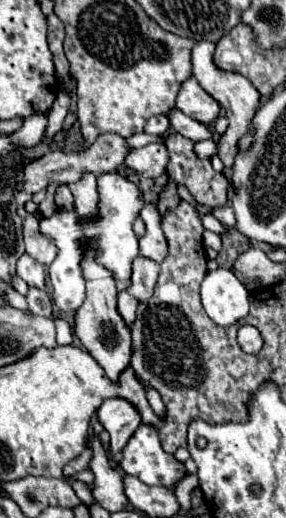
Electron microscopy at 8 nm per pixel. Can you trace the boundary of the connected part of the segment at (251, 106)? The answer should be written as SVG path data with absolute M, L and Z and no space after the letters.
M198 41L192 47L192 51L190 51L190 55L192 55L192 75L222 105L222 109L226 111L228 131L218 141L218 155L220 155L224 167L230 169L230 165L234 163L234 153L238 151L238 147L236 147L238 145L238 137L242 137L242 133L246 133L246 129L250 129L250 117L254 117L254 113L258 111L260 93L254 89L254 85L244 75L218 69L214 65L214 61L212 61L214 49L216 49L216 45L212 41Z

